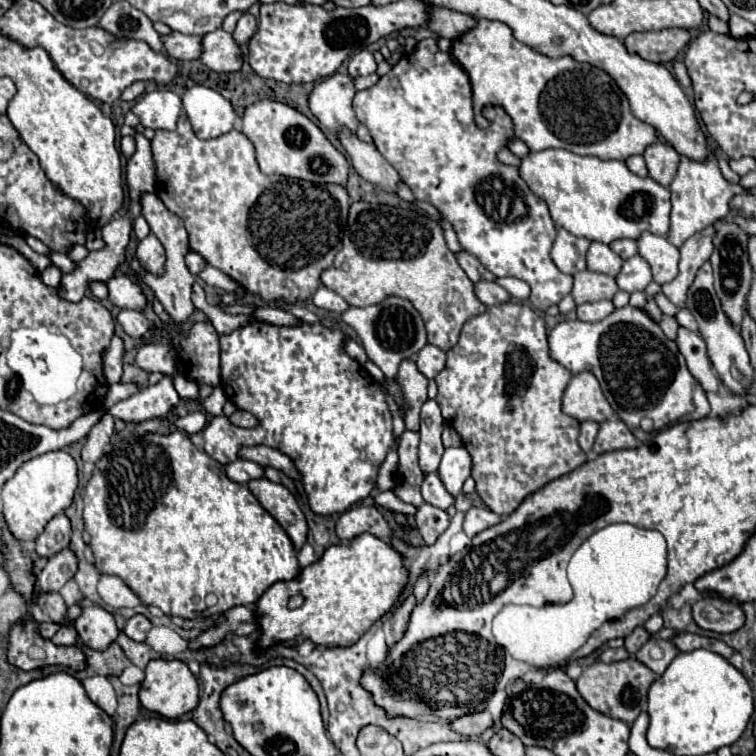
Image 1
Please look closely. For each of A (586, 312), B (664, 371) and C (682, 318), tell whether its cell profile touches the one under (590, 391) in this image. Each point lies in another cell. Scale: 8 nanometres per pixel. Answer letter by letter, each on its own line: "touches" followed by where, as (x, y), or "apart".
A: apart
B: touches (600, 387)
C: apart

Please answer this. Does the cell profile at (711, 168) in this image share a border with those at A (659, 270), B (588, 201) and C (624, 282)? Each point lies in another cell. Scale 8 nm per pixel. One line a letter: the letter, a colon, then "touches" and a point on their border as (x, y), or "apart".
A: touches (671, 242)
B: touches (670, 210)
C: apart

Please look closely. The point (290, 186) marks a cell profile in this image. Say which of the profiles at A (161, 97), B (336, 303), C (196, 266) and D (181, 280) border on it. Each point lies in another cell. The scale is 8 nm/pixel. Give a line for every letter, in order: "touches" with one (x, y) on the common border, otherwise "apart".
A: touches (171, 129)
B: touches (315, 292)
C: touches (199, 254)
D: touches (177, 216)

